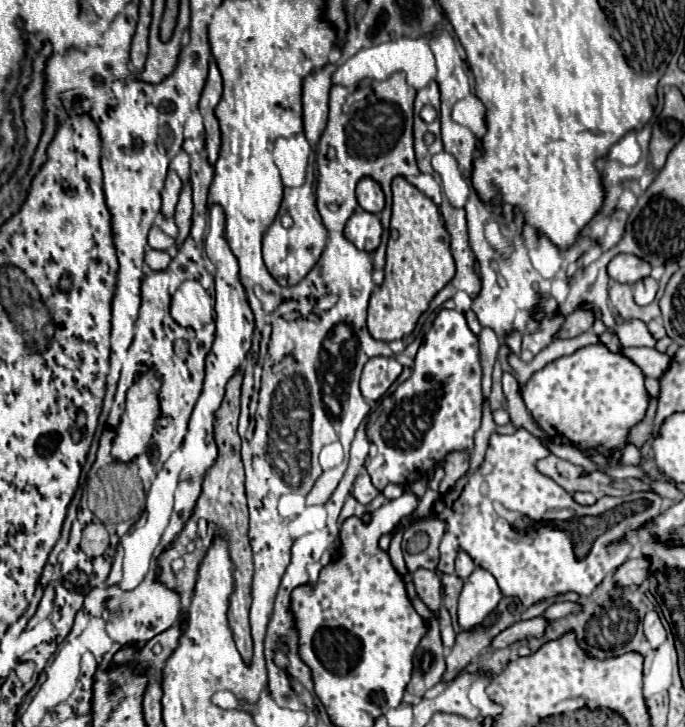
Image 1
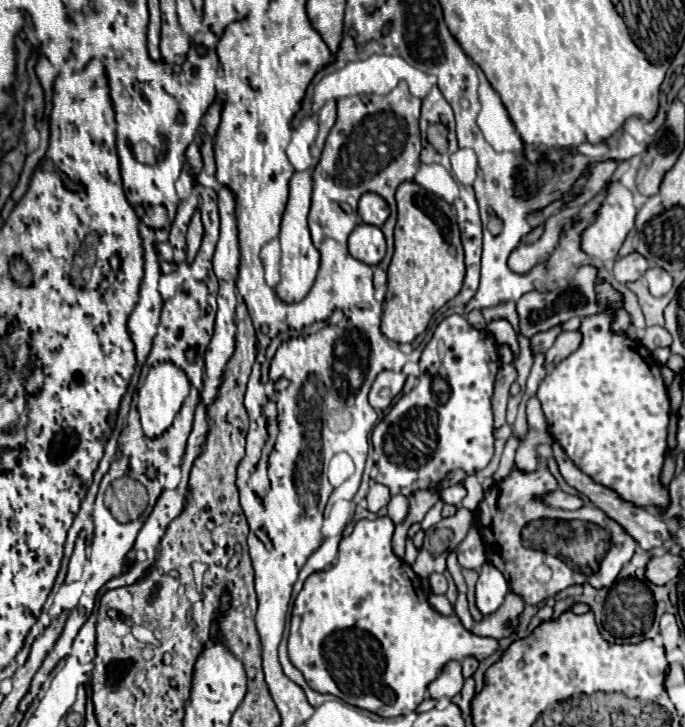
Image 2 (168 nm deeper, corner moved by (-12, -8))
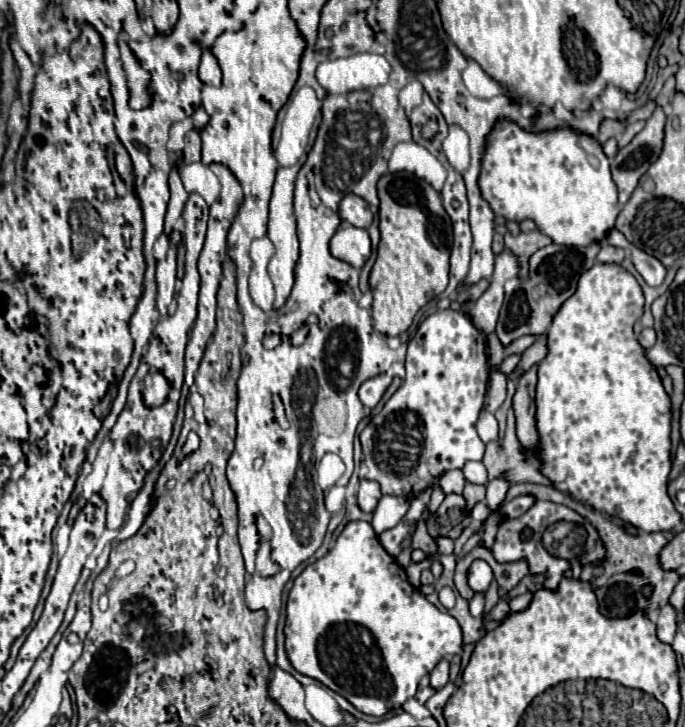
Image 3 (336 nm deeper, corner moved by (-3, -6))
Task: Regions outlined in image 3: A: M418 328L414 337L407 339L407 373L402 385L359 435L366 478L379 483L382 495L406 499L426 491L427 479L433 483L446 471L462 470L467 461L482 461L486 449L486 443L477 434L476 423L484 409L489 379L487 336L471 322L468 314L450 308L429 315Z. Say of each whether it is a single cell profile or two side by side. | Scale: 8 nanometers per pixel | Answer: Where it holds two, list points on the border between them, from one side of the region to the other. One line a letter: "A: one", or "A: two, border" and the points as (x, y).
A: one

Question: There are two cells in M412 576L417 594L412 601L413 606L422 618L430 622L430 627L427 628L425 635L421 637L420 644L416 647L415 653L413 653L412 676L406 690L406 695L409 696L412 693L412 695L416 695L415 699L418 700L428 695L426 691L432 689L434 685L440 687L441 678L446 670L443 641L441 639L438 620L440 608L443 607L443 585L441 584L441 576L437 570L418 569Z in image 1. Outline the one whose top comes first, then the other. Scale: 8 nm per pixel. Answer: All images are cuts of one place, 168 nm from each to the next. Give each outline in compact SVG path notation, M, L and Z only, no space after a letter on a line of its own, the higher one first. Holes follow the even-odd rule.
M418 569L412 574L416 594L420 601L434 612L434 616L439 618L440 608L443 607L443 585L441 576L437 570Z
M417 595L412 602L415 611L430 622L430 627L421 637L420 644L413 653L412 676L406 690L406 695L409 696L412 693L412 695L416 695L415 699L418 700L428 695L426 691L432 689L434 685L440 687L446 665L439 620L434 616L434 612L420 601Z

